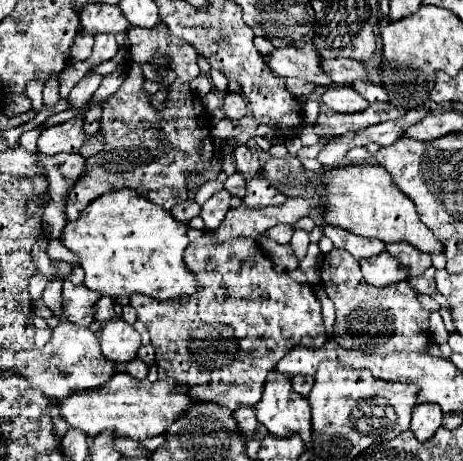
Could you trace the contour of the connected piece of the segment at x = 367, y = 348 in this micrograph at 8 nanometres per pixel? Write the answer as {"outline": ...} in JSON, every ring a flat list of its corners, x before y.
{"outline":[[335,249,325,255,320,271,322,287,336,306,333,337,346,337,344,348,360,348,368,354,421,352,430,341,430,312,424,310,418,300,418,292,408,282,396,282,394,286,384,288,368,286,362,278,358,262,352,260,352,256,348,256,344,250]]}

